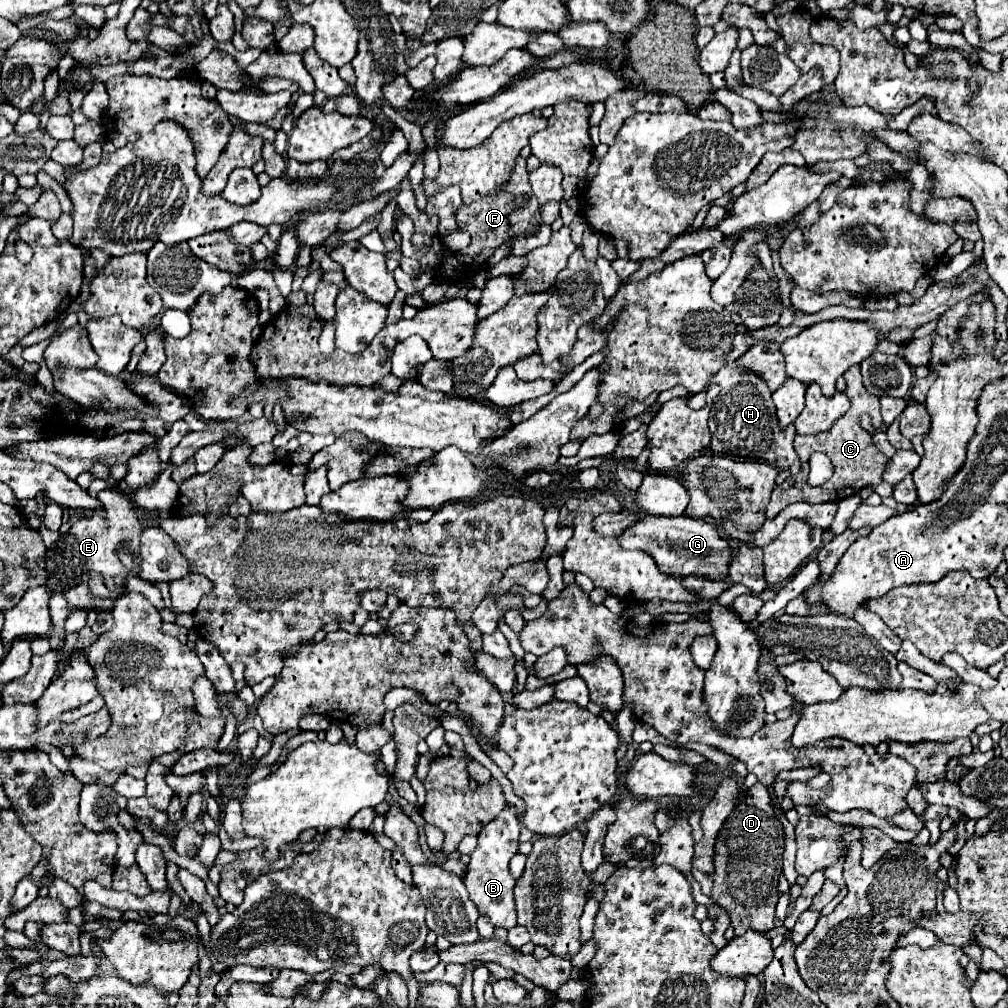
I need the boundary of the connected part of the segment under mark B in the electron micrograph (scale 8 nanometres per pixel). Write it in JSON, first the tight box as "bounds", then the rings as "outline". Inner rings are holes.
{"bounds":[464,805,520,929],"outline":[[[508,805],[492,823],[484,827],[478,835],[478,847],[470,855],[470,863],[464,875],[464,885],[470,893],[470,899],[476,903],[478,911],[482,915],[488,915],[490,923],[494,927],[512,929],[516,925],[516,909],[514,909],[514,877],[510,875],[508,863],[518,853],[518,835],[520,825],[516,819],[516,811]]]}

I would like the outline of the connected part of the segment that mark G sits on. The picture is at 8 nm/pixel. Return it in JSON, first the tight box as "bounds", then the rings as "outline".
{"bounds":[618,515,732,581],"outline":[[[644,515],[618,539],[624,549],[640,549],[652,555],[660,571],[664,571],[666,575],[676,575],[676,577],[698,575],[716,581],[724,581],[728,577],[728,563],[732,561],[732,549],[728,541],[722,539],[718,529],[702,519],[690,519],[686,515],[680,517]]]}

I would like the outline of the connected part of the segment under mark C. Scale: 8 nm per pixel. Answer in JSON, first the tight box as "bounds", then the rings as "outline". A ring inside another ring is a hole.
{"bounds":[766,365,888,519],"outline":[[[854,365],[850,367],[846,373],[844,373],[844,379],[848,383],[846,387],[846,395],[850,399],[850,409],[846,411],[846,415],[832,427],[832,431],[826,431],[826,433],[818,433],[818,435],[796,435],[794,439],[794,449],[802,461],[802,471],[794,477],[788,477],[784,483],[776,485],[774,491],[772,491],[772,499],[766,507],[766,519],[774,519],[784,507],[796,503],[796,501],[808,501],[808,503],[826,503],[826,501],[838,501],[844,497],[844,489],[854,489],[858,487],[864,489],[864,487],[870,487],[870,485],[878,485],[882,483],[880,475],[884,473],[884,463],[888,463],[888,457],[884,457],[880,453],[878,447],[872,445],[872,435],[862,431],[860,429],[860,415],[862,413],[868,413],[872,417],[872,425],[874,429],[880,429],[882,427],[882,417],[880,417],[880,403],[878,403],[878,397],[868,393],[864,383],[862,383],[862,375],[860,375],[860,365]],[[814,451],[820,451],[820,453],[826,453],[834,465],[834,475],[820,487],[810,487],[806,483],[806,477],[808,477],[808,457],[814,453]]]}

